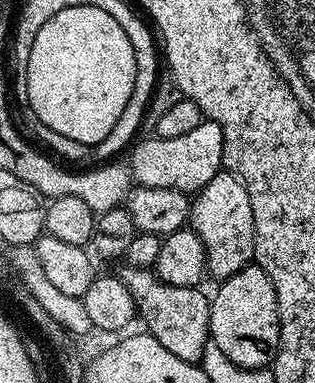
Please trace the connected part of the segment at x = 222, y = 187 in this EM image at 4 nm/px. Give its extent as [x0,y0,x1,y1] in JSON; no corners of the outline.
[188,171,255,282]

